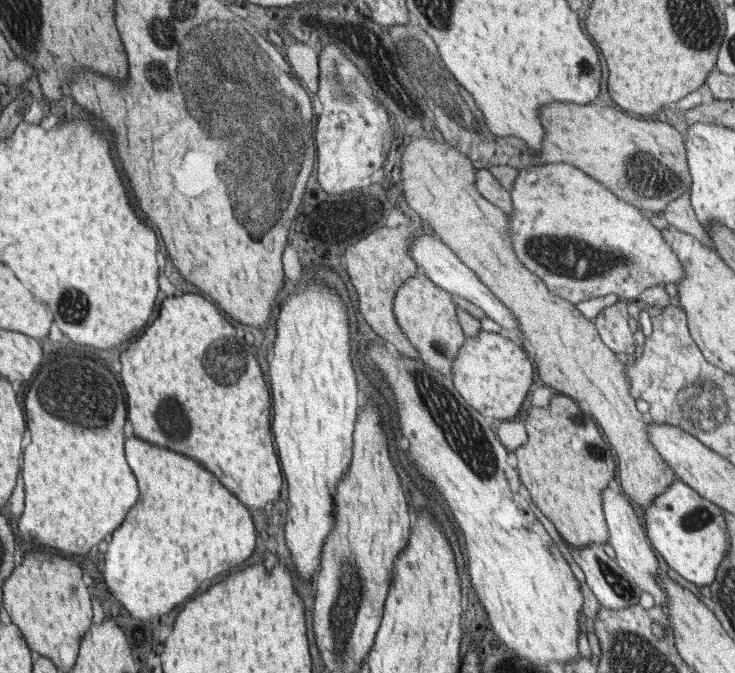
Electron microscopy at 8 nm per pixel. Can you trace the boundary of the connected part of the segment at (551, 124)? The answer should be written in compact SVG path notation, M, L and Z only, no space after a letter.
M599 101L584 106L570 102L554 102L550 110L544 112L546 114L542 114L542 123L547 129L547 134L538 155L542 160L536 162L566 163L578 167L588 176L604 184L608 190L612 190L623 201L655 213L662 214L669 202L676 200L691 188L692 179L686 158L685 139L673 125L662 121L638 120L624 110L616 110Z

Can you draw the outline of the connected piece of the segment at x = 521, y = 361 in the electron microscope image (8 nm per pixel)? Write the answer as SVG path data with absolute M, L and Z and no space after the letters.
M480 330L478 336L466 337L454 363L455 387L468 404L482 416L514 420L534 382L534 366L530 358L514 344L514 340L500 333Z

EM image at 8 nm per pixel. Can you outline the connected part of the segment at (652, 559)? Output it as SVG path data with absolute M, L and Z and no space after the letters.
M614 479L612 484L614 484L612 488L608 486L603 491L602 508L609 532L608 542L616 554L616 562L622 573L629 580L634 581L642 593L648 593L654 598L655 606L665 608L668 595L664 594L664 589L656 581L658 559L656 559L656 554L652 550L652 544L650 544L649 537L647 537L647 534L642 529L630 498L622 492L620 482L616 482Z

